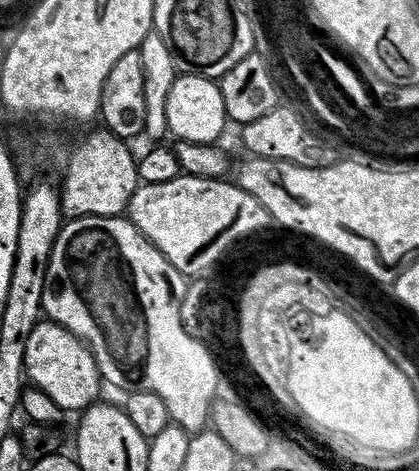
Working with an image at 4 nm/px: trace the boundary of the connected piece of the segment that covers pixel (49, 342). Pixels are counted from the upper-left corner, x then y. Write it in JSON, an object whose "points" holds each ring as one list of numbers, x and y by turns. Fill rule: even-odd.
{"points":[[39,322,28,334,28,346,24,350,26,376,33,387,56,402,62,409,85,410,99,399,100,377,94,356,81,340,66,328,53,322]]}

